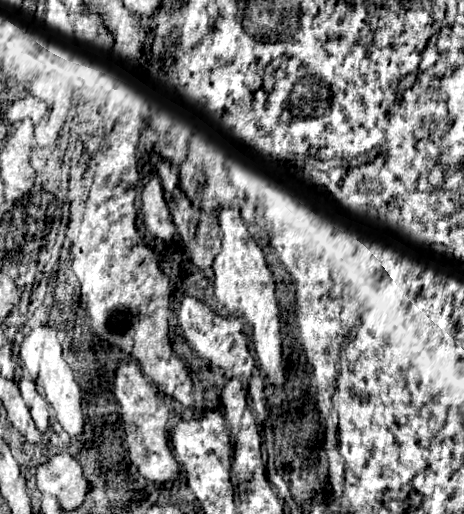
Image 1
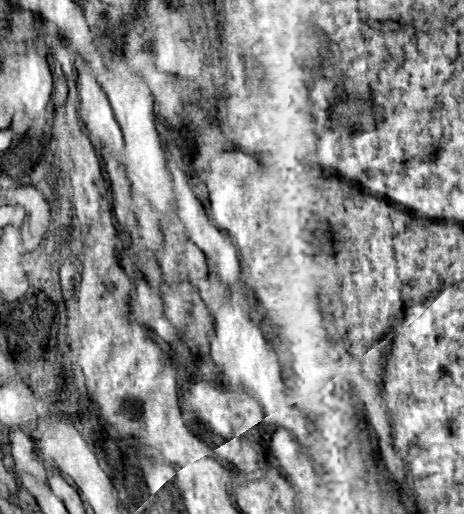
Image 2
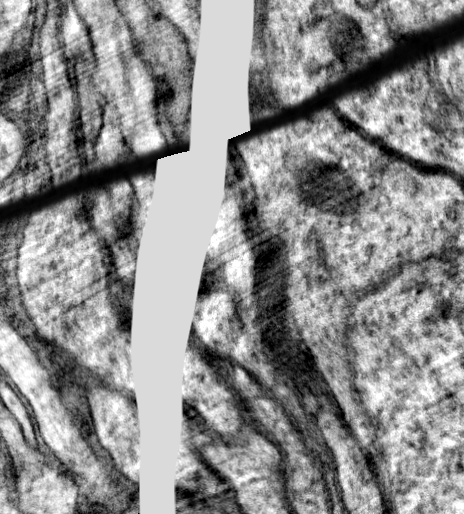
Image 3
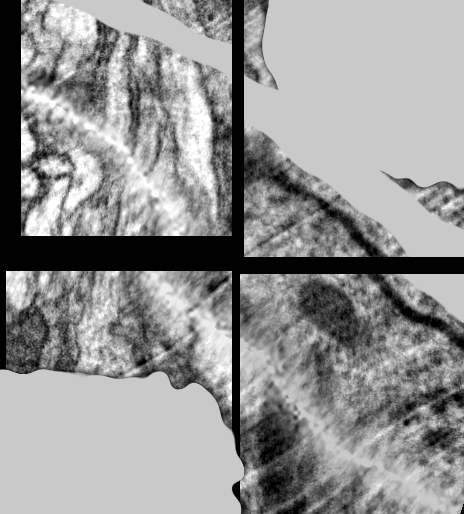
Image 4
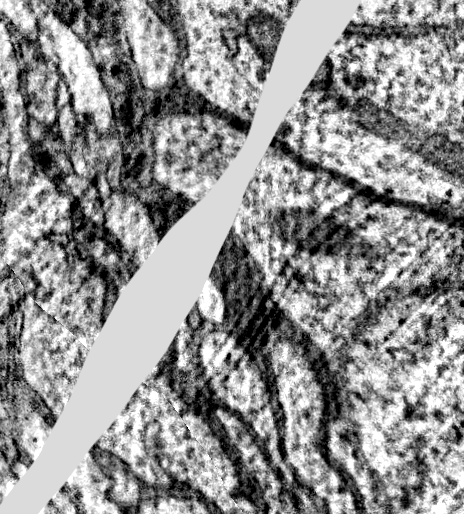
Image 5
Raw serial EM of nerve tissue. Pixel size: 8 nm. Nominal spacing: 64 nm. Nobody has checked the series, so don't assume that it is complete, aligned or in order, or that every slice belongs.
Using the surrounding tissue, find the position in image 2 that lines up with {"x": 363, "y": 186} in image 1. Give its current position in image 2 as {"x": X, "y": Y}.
{"x": 422, "y": 183}

